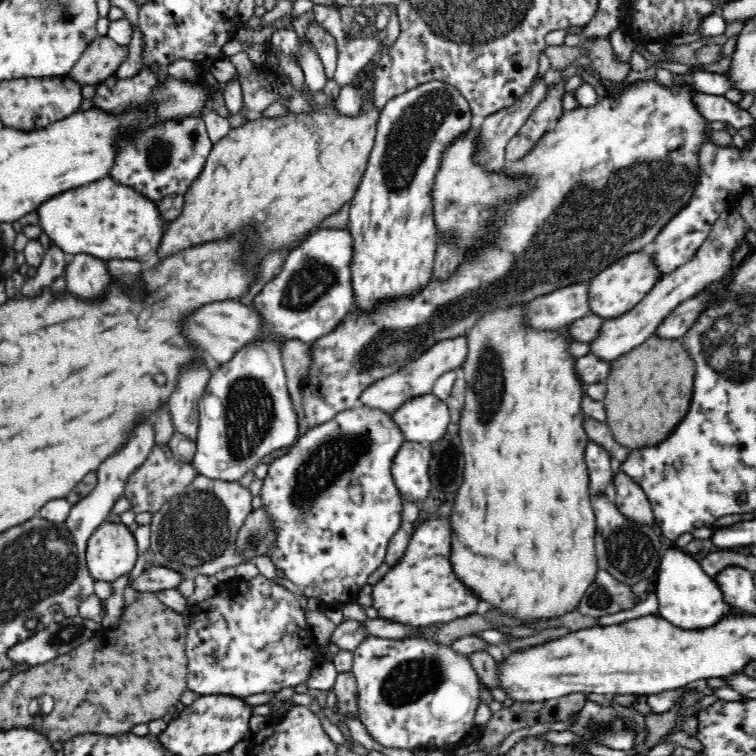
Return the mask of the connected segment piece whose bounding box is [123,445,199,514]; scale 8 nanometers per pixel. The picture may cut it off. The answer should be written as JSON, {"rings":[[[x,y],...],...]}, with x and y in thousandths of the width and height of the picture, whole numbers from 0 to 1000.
{"rings":[[[205,589],[200,594],[193,611],[172,630],[169,640],[164,643],[164,657],[172,663],[172,673],[179,680],[184,677],[206,677],[228,656],[233,656],[251,640],[263,624],[257,615],[234,606],[224,589]]]}

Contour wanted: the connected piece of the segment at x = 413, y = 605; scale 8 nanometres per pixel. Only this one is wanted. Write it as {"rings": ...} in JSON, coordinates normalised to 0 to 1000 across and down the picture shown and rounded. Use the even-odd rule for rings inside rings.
{"rings":[[[578,684],[549,694],[538,726],[526,746],[493,775],[493,803],[507,819],[542,829],[614,817],[632,807],[632,791],[601,762],[595,746],[598,720],[594,684]]]}

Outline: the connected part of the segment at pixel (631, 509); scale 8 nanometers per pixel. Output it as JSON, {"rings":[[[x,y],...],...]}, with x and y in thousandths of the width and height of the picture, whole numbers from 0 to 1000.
{"rings":[[[821,622],[812,624],[810,638],[813,643],[813,668],[820,677],[837,690],[864,693],[864,675],[851,646]]]}

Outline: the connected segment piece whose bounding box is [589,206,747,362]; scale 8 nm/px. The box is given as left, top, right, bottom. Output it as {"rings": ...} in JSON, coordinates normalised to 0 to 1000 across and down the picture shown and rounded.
{"rings":[[[971,272],[962,274],[959,279],[951,283],[939,312],[934,315],[934,320],[923,328],[921,336],[913,344],[894,354],[892,360],[886,360],[885,364],[876,365],[865,376],[865,381],[856,386],[856,392],[832,413],[815,421],[798,423],[791,447],[779,454],[780,467],[810,479],[857,450],[865,443],[868,434],[876,429],[876,423],[899,405],[902,399],[921,393],[930,386],[931,381],[937,381],[937,376],[950,373],[963,362],[963,357],[971,349],[971,340],[968,340],[971,339],[971,331],[983,316],[988,315],[987,310],[988,298],[979,279]]]}

